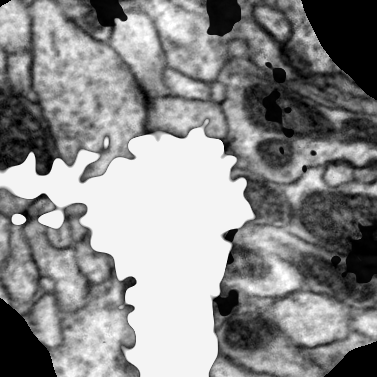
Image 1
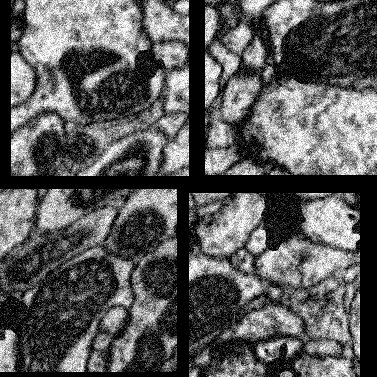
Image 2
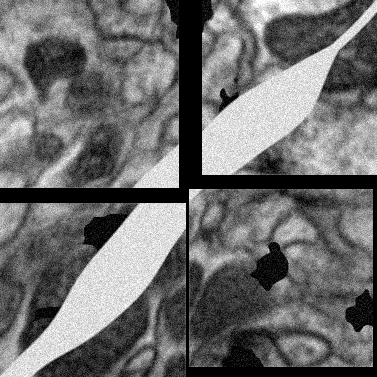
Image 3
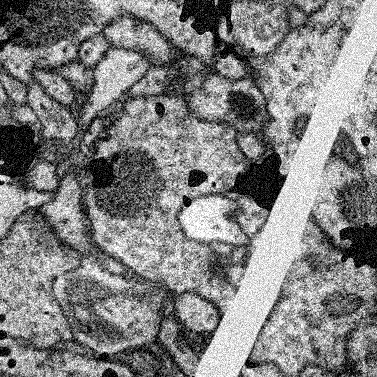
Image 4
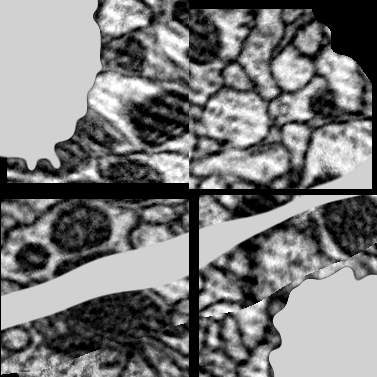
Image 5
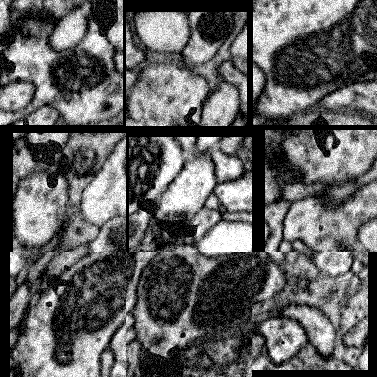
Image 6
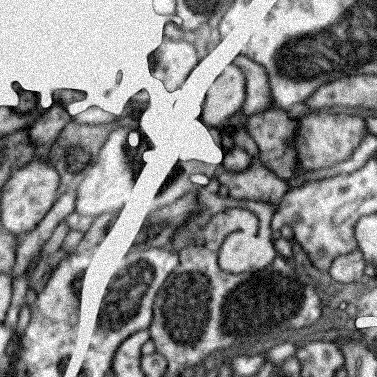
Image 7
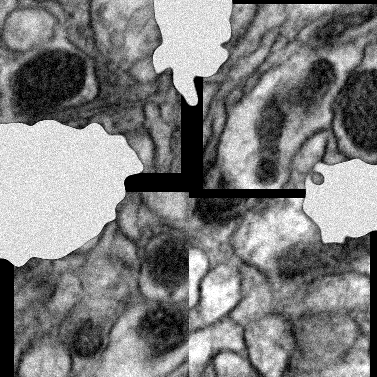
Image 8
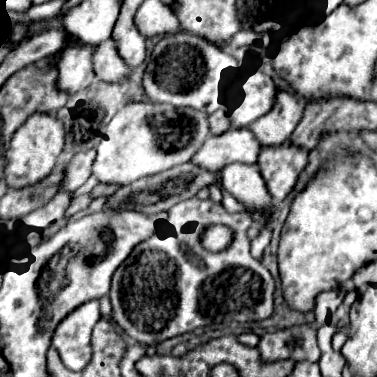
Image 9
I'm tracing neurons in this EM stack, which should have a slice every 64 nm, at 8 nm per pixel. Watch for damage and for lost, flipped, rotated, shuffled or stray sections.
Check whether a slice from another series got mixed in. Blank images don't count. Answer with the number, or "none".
4

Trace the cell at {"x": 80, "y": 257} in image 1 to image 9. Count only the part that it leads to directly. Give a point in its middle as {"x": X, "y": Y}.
{"x": 131, "y": 45}

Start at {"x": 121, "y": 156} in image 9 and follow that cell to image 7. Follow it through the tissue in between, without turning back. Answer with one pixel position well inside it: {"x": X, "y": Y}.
{"x": 137, "y": 161}

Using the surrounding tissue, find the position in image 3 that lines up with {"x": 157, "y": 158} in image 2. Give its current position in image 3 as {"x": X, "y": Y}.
{"x": 117, "y": 151}

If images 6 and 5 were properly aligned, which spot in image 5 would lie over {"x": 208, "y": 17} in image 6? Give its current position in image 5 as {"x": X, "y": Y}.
{"x": 325, "y": 91}

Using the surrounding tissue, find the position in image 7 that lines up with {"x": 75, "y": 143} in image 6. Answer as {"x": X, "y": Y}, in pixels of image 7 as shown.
{"x": 67, "y": 143}

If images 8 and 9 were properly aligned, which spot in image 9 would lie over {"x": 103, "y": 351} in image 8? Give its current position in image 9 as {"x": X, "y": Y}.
{"x": 96, "y": 143}

